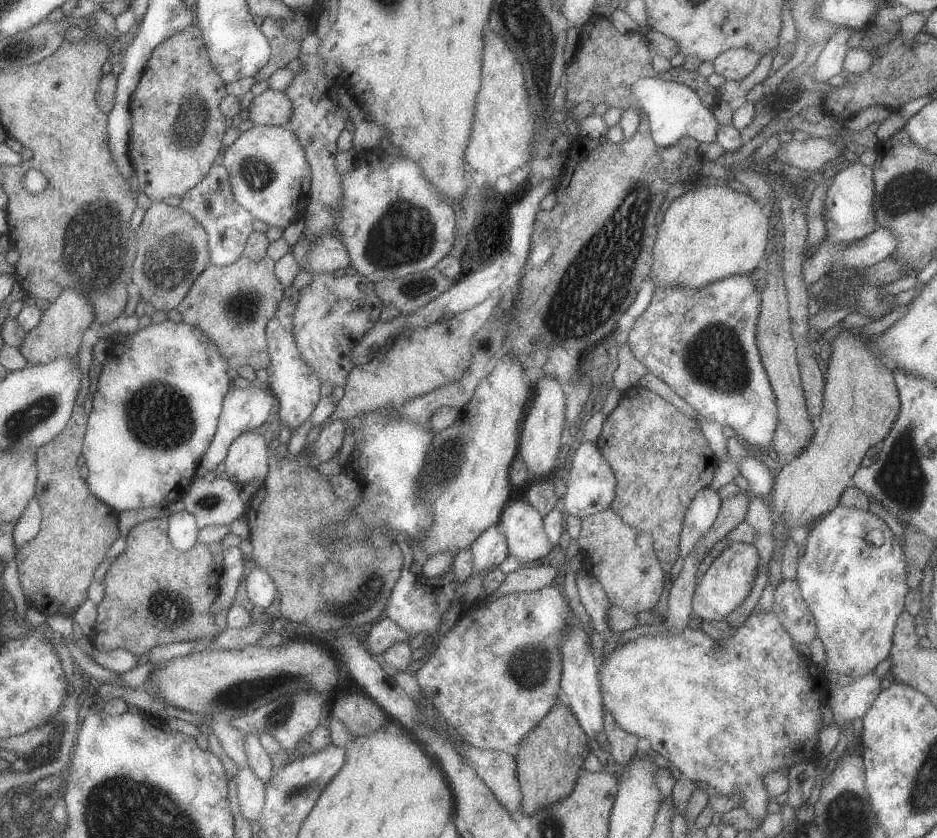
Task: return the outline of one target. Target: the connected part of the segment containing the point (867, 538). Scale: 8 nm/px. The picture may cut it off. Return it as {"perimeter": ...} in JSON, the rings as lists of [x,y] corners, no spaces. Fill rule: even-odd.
{"perimeter":[[[836,506],[811,528],[798,564],[797,582],[817,625],[817,638],[824,643],[828,665],[824,671],[862,678],[886,660],[893,646],[898,616],[905,610],[909,592],[908,564],[903,547],[888,524],[870,510]]]}

